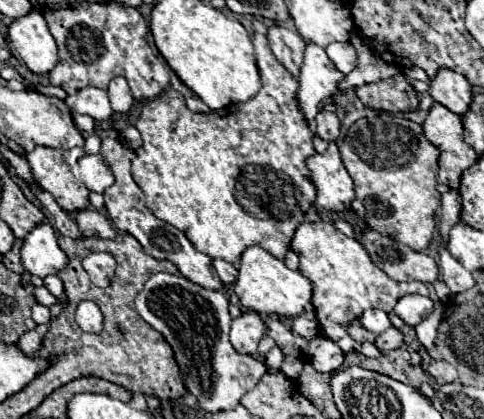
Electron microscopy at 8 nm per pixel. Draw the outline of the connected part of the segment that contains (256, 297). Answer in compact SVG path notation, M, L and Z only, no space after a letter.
M253 245L243 251L241 263L239 263L239 277L235 281L237 297L247 309L255 309L263 315L277 313L277 315L301 315L305 311L305 305L311 303L313 295L313 283L301 273L289 269L283 261L275 259L265 249Z

